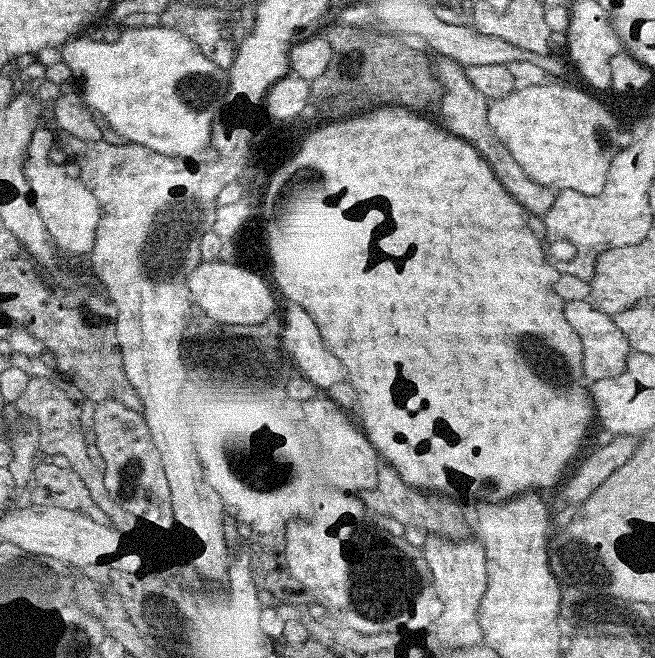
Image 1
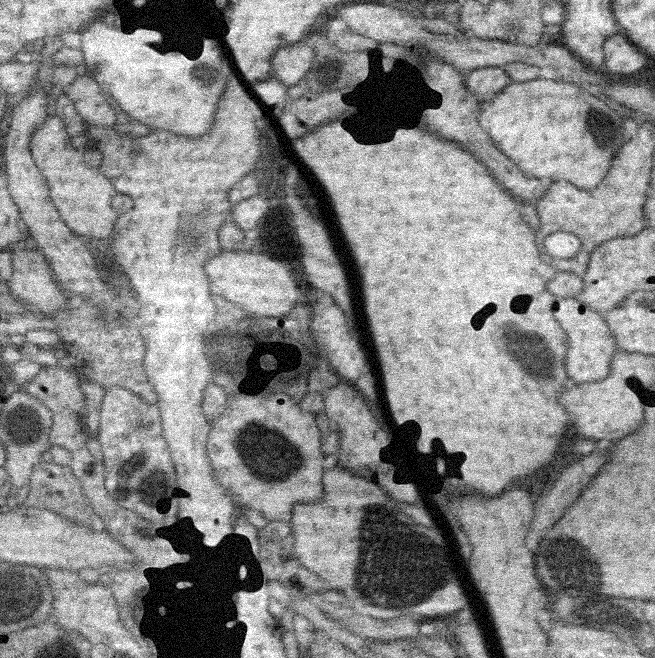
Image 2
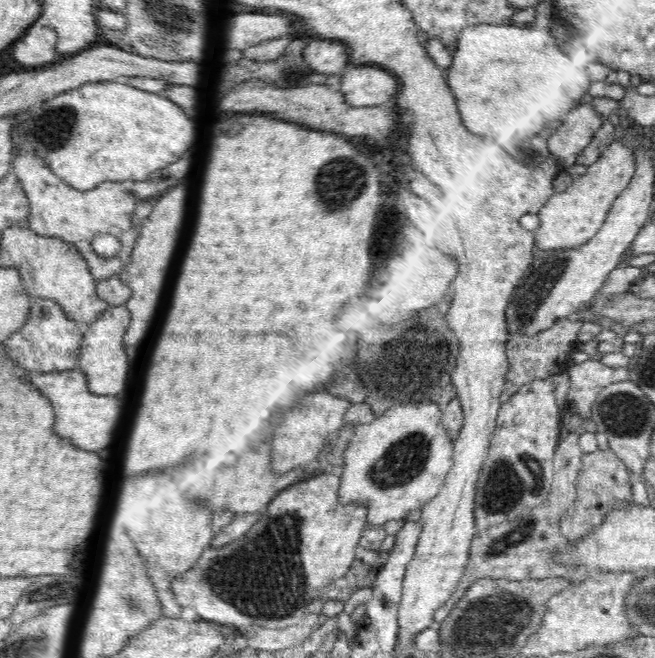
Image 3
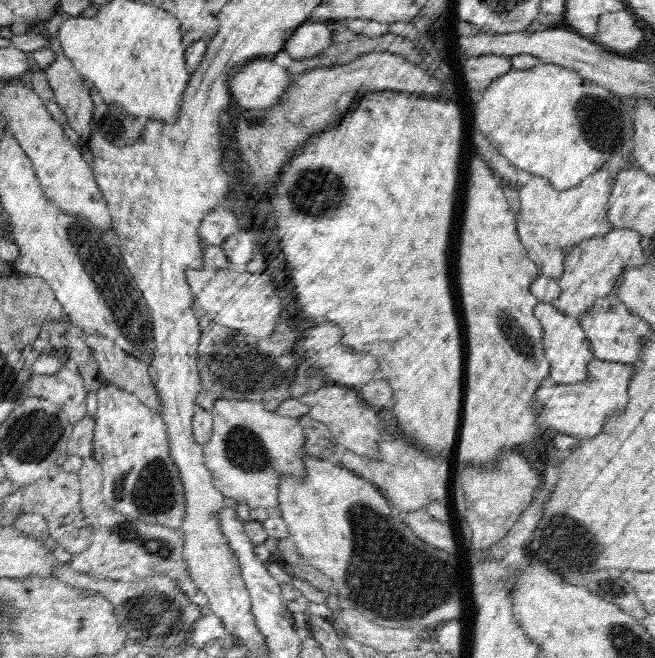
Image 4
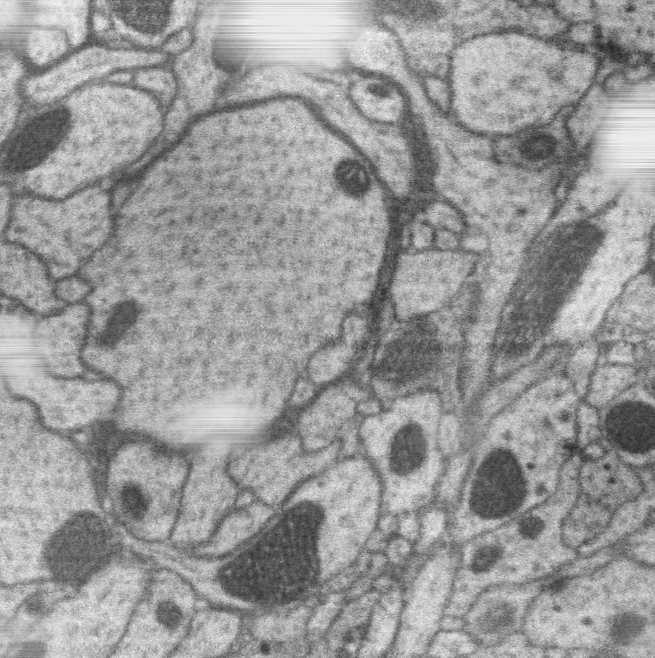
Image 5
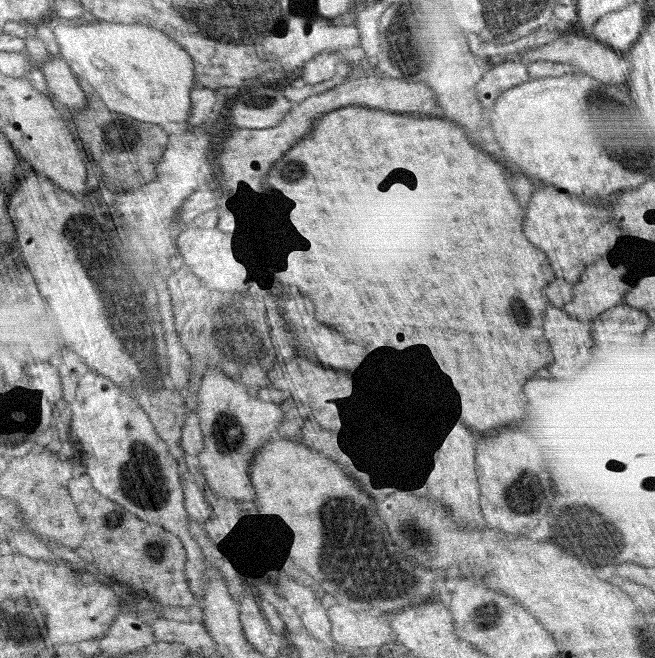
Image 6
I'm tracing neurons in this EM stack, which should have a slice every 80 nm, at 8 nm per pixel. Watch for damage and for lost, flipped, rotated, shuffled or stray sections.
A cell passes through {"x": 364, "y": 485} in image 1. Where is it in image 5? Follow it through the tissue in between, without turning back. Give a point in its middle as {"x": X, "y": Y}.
{"x": 317, "y": 425}

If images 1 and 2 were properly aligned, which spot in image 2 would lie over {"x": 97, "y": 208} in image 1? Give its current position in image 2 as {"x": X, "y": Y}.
{"x": 116, "y": 199}

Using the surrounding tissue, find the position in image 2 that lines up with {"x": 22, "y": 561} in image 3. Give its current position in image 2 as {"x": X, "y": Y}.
{"x": 642, "y": 577}

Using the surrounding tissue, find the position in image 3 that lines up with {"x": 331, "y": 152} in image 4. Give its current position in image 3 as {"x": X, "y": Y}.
{"x": 321, "y": 147}

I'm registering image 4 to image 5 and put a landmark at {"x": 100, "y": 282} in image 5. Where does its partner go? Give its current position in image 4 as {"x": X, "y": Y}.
{"x": 519, "y": 281}

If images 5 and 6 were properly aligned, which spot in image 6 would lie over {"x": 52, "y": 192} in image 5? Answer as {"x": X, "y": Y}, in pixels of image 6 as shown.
{"x": 592, "y": 189}

